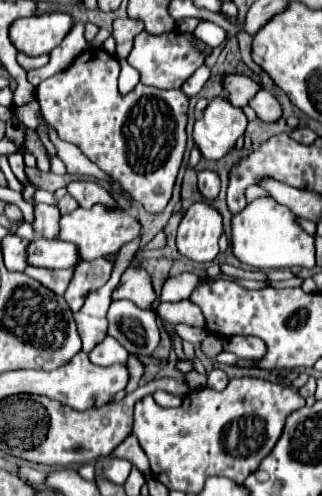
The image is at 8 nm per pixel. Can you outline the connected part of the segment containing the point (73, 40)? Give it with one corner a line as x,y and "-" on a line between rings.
81,22
73,24
73,28
65,36
65,40
50,53
49,63
43,68
39,68
39,70
28,71
27,80
33,86
37,86
41,80
45,80
45,78
49,78
49,76
53,76
61,72
63,68
68,67
83,50
89,48
89,44
85,42
83,30
85,28
83,28

